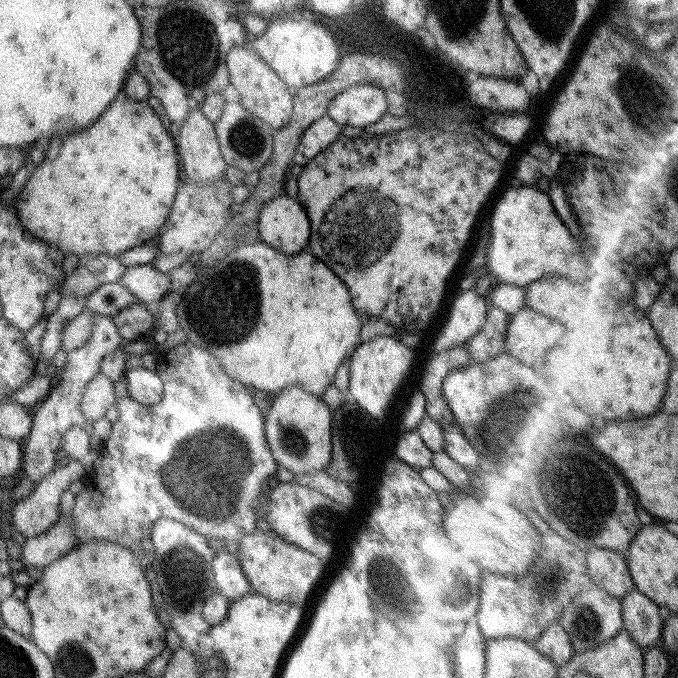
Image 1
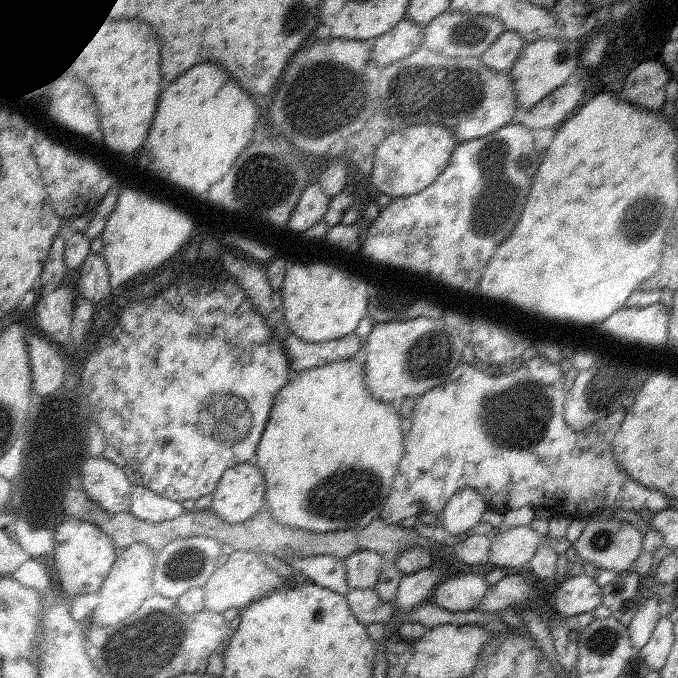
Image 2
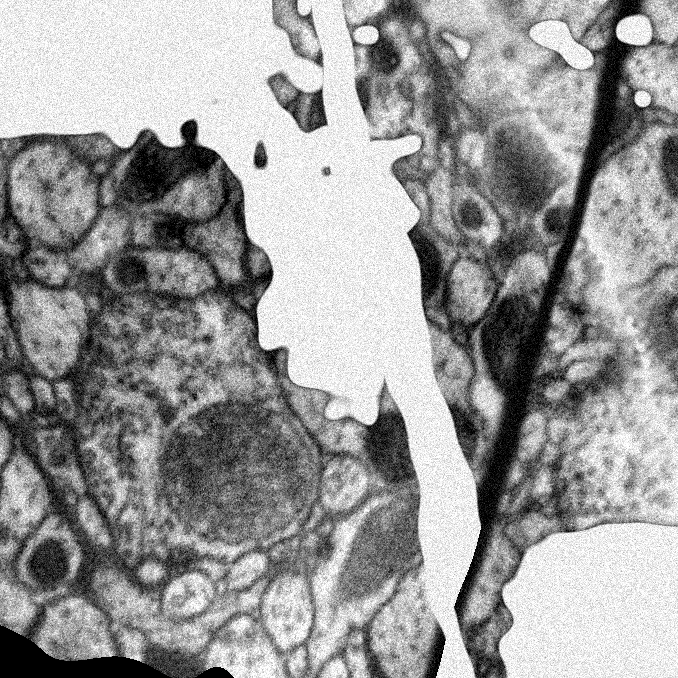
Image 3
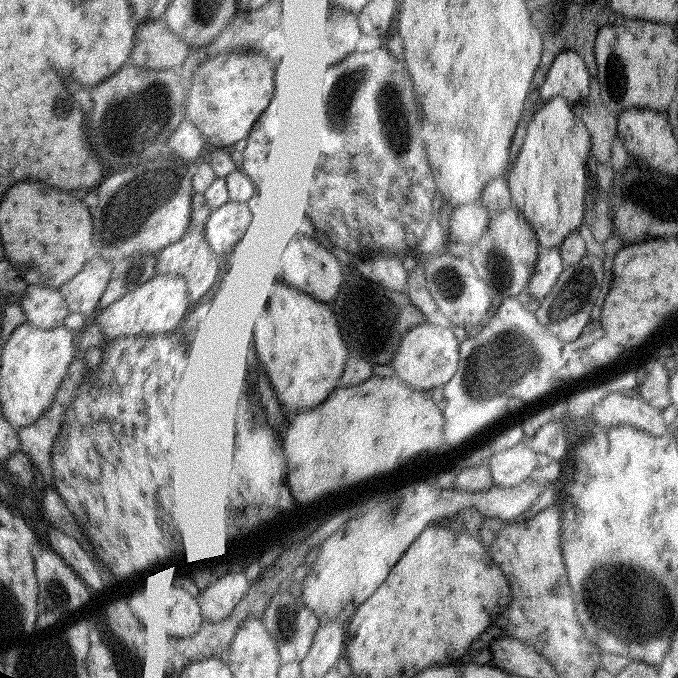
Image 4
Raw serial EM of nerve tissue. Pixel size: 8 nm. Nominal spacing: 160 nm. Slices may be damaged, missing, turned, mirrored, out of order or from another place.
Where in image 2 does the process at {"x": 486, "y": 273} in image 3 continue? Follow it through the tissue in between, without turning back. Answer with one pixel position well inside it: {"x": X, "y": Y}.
{"x": 407, "y": 356}

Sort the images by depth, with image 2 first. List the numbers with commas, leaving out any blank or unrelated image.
2, 1, 4, 3

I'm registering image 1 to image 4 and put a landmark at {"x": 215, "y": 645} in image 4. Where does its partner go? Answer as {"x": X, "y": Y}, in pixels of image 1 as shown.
{"x": 305, "y": 100}

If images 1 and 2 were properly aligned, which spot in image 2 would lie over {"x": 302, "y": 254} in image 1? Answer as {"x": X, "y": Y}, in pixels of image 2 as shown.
{"x": 265, "y": 459}

